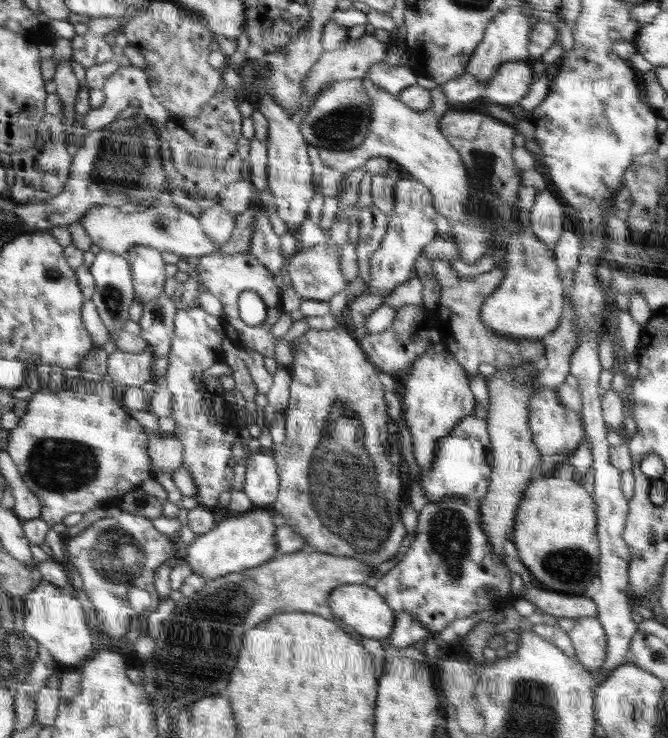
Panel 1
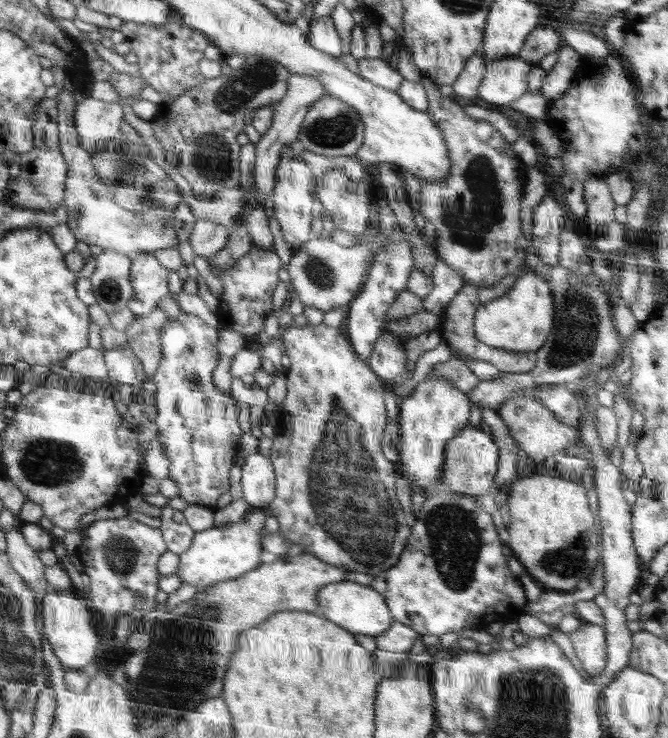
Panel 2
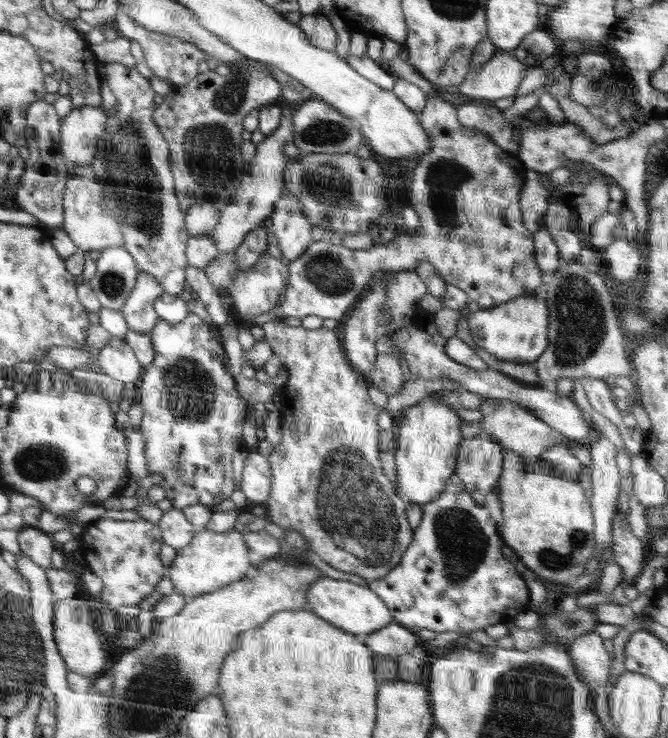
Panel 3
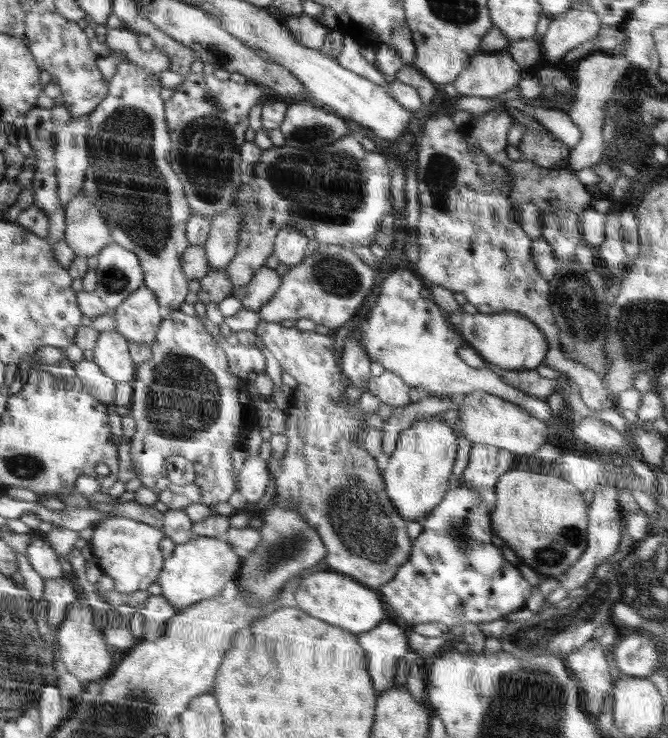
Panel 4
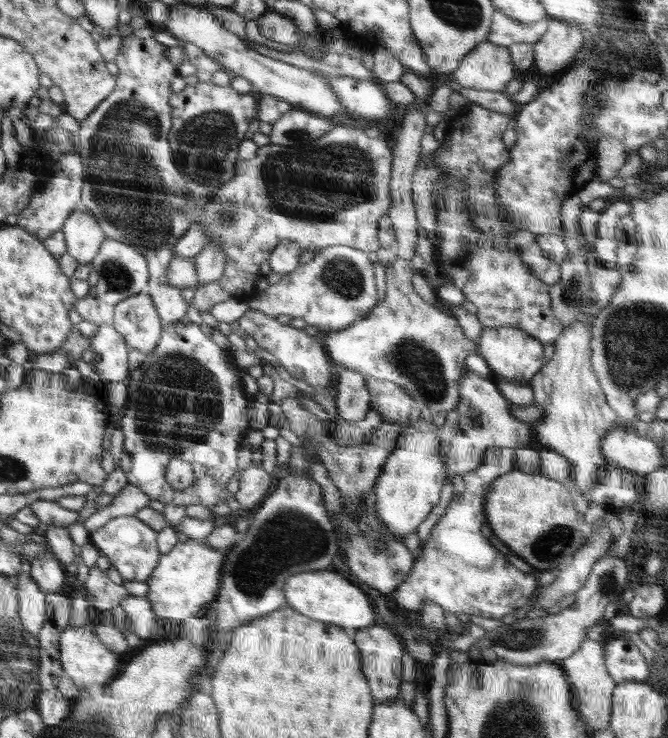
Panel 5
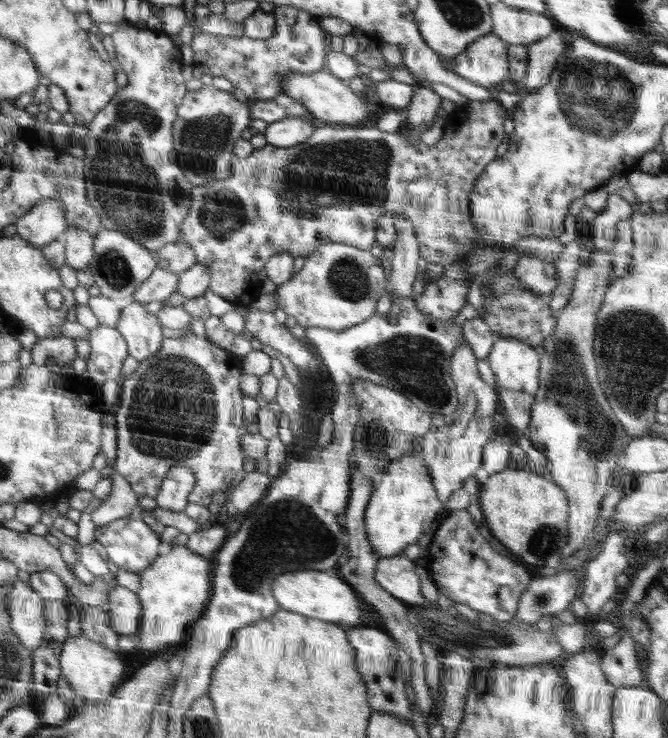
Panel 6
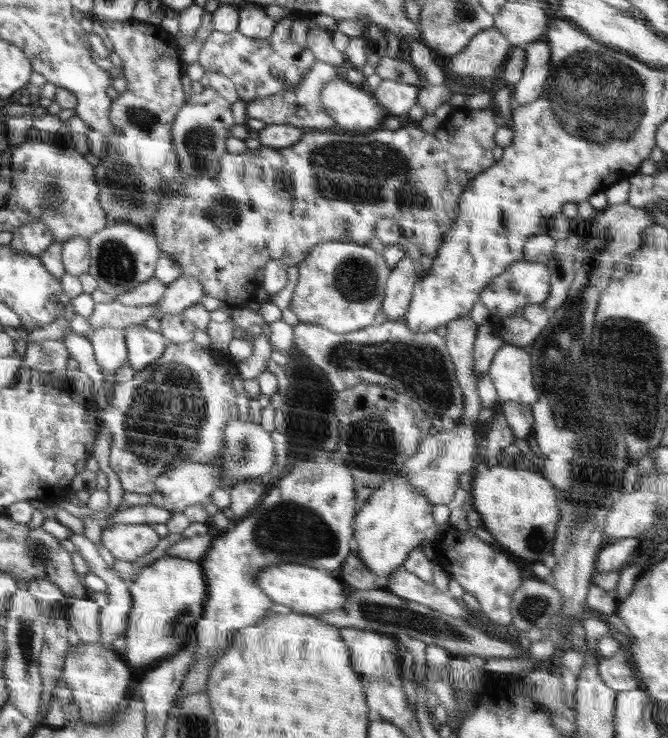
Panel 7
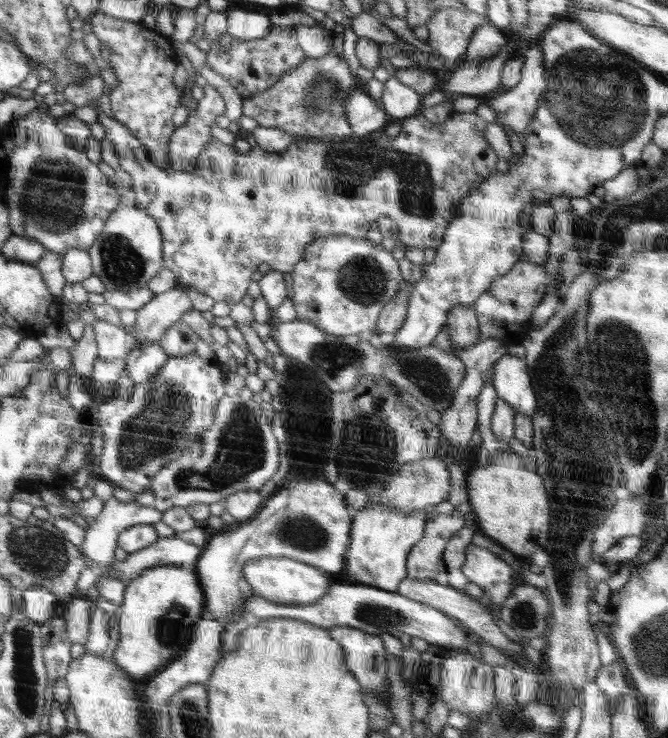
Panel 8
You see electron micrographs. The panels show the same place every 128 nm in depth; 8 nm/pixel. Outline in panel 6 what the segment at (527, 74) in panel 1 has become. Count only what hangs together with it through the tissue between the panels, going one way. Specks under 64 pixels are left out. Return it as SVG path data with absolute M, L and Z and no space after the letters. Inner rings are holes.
M490 32L455 57L453 71L463 79L492 90L509 76L508 48L504 40Z

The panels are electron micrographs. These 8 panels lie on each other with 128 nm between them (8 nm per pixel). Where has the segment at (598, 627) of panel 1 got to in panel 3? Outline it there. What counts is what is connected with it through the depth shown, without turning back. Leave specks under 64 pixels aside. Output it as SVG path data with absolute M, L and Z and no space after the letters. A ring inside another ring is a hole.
M592 630L588 634L578 636L568 646L568 653L579 682L586 684L589 688L604 687L608 682L611 660L602 641L598 632Z

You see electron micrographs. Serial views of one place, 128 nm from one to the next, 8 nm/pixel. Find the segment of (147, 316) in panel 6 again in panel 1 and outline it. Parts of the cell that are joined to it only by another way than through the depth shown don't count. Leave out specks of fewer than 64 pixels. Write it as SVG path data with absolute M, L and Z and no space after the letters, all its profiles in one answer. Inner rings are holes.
M132 246L124 255L130 264L136 302L146 304L164 291L166 263L159 250L148 246Z

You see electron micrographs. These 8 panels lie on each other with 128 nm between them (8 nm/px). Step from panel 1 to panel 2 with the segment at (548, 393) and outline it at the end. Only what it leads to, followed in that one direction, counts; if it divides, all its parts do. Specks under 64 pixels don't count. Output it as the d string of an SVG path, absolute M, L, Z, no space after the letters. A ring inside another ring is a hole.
M516 396L511 400L502 402L496 410L498 416L504 421L510 436L516 441L520 453L531 458L548 459L556 455L572 443L579 440L579 432L566 427L559 422L540 402L532 399L531 396Z

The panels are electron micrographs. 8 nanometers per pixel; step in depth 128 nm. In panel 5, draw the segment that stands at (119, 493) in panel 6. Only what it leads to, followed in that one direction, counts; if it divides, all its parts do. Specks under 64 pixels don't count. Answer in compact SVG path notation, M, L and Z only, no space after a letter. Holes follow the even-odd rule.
M126 483L124 488L114 495L114 499L109 505L98 509L88 520L83 522L83 525L91 535L114 518L134 516L141 508L148 507L150 501L150 496L144 494L140 488L132 483Z

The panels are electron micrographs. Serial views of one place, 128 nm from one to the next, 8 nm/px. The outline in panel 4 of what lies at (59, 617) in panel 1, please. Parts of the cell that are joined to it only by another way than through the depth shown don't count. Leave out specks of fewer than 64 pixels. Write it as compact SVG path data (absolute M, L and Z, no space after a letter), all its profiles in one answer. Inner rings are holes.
M76 600L67 606L66 618L58 626L56 636L61 664L69 674L76 676L84 684L106 679L112 673L114 664L112 649L106 644L104 634L94 627L94 614L88 602Z

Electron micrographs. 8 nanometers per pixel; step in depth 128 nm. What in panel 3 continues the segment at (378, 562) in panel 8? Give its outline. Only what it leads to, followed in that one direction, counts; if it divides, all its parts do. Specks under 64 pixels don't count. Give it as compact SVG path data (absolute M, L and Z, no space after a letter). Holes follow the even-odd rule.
M434 394L404 410L404 418L398 424L396 431L397 443L393 452L396 457L397 492L399 496L405 497L409 504L419 504L422 507L430 500L436 500L442 491L448 489L451 482L450 476L457 468L458 448L463 439L460 428L456 412L452 408L442 405Z

